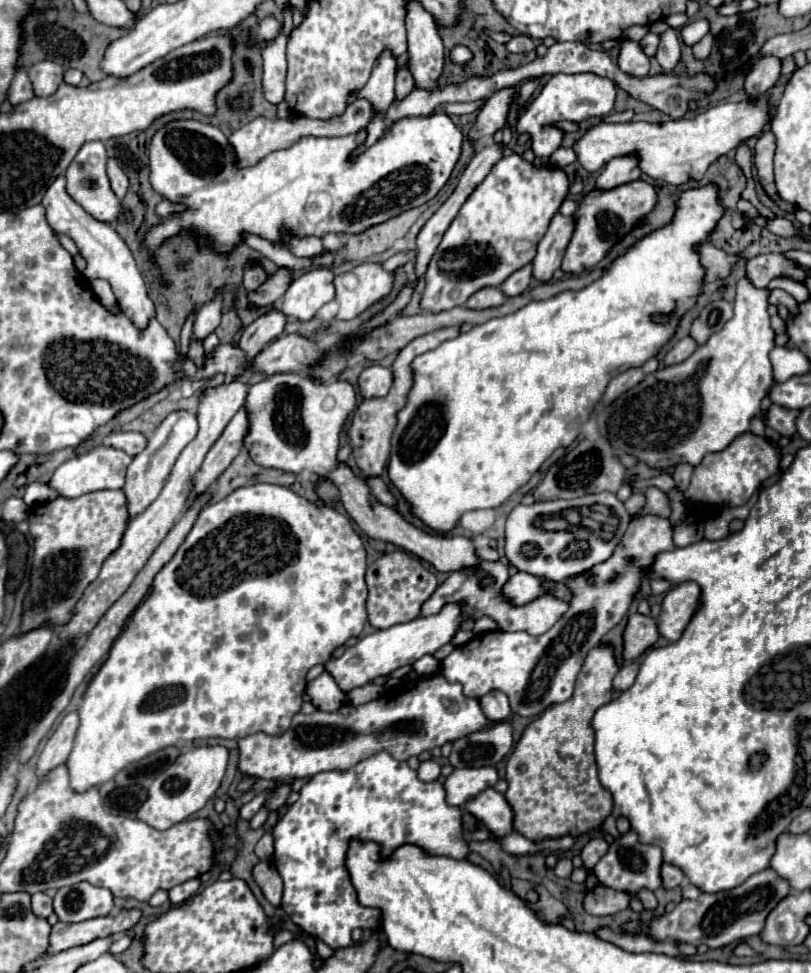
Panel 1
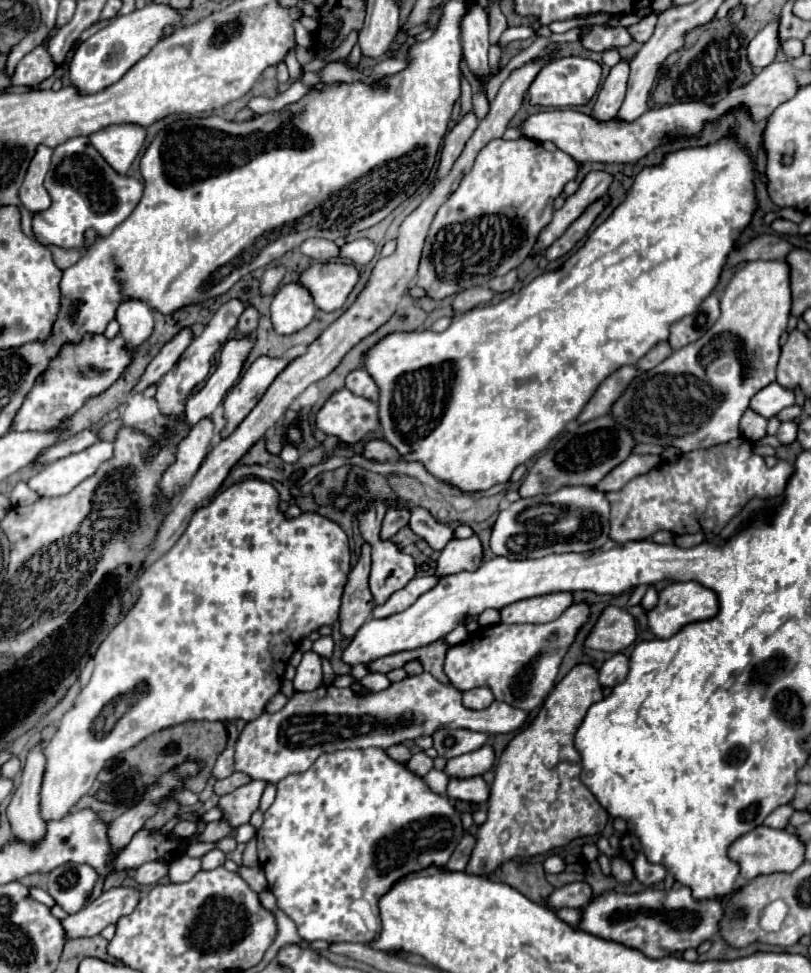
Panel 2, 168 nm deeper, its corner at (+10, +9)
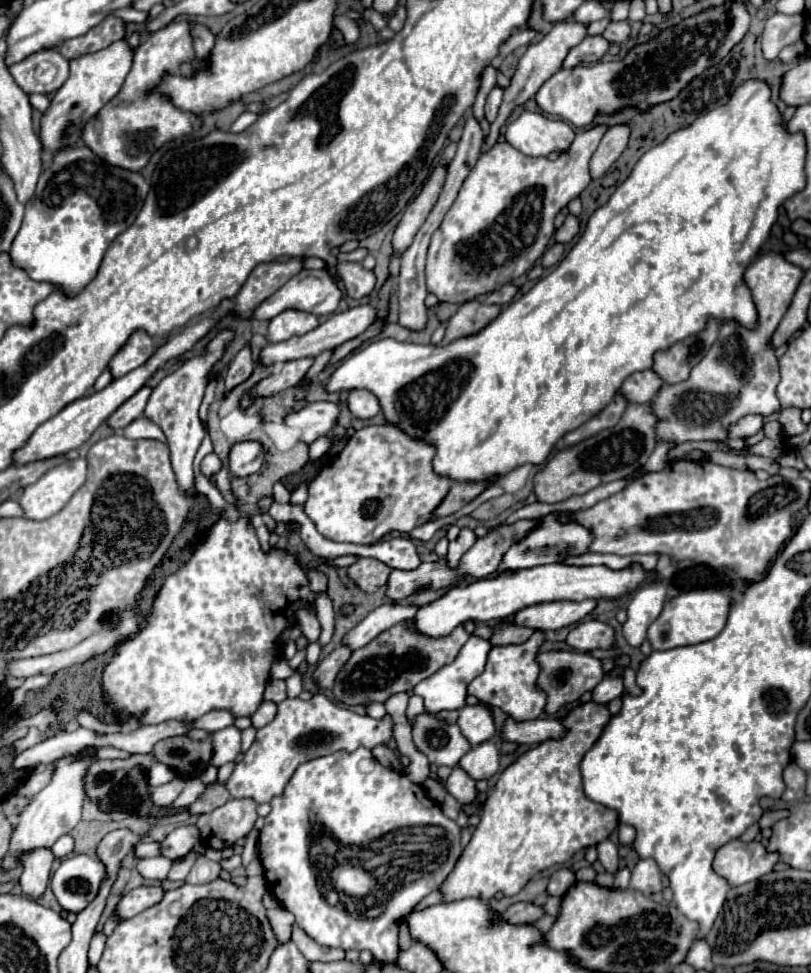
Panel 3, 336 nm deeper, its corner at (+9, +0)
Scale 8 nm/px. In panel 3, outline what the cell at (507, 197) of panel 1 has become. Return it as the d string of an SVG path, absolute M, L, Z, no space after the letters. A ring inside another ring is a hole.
M594 127L594 129L590 129L590 131L578 133L578 135L574 137L572 145L570 145L556 161L550 161L548 157L528 157L528 155L522 155L522 153L520 153L518 149L514 149L510 143L496 143L488 153L480 155L480 159L478 159L476 165L472 167L472 173L466 177L464 185L460 187L460 193L458 193L454 205L450 207L450 211L448 211L446 217L444 217L444 221L440 223L440 227L434 231L434 235L432 235L432 239L430 239L428 257L426 257L426 269L424 269L428 291L434 293L440 301L466 303L466 301L476 299L478 295L496 291L496 281L498 281L498 289L500 289L504 283L508 283L508 281L512 281L512 279L524 275L526 271L530 271L530 267L534 265L534 261L546 251L546 247L548 247L548 243L550 243L550 239L552 239L552 235L554 235L554 231L556 231L556 229L554 229L554 217L562 211L562 207L566 207L572 199L576 199L576 197L588 187L588 183L592 181L592 179L590 179L590 173L588 173L588 161L590 161L592 153L596 151L596 147L598 147L598 143L600 143L600 139L602 139L604 133L606 133L606 127Z

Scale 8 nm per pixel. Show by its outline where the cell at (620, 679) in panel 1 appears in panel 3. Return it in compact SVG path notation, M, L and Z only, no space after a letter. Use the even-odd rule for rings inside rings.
M604 677L604 681L592 691L592 701L598 705L608 705L612 699L622 695L622 689L622 677Z

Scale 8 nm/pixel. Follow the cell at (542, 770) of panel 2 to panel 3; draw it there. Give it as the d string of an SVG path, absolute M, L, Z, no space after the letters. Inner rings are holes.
M592 701L574 707L562 719L568 729L564 739L536 745L499 776L482 807L480 823L470 843L440 885L442 901L466 897L488 901L496 893L512 897L524 889L532 875L566 863L576 851L604 841L618 827L620 821L614 809L598 805L584 795L580 775L584 755L600 739L610 717L608 707Z

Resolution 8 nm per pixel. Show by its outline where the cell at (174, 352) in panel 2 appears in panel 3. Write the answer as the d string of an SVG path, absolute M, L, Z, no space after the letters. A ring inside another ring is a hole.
M142 387L138 393L134 393L124 405L120 405L120 407L106 419L106 425L110 425L112 429L122 429L122 427L130 425L134 419L142 417L150 393L152 393L150 387Z

